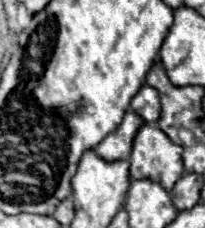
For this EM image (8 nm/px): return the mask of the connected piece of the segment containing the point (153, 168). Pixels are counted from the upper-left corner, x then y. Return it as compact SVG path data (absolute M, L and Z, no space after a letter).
M144 124L134 138L130 176L134 180L150 178L170 192L182 174L184 168L180 146L176 146L160 128Z

